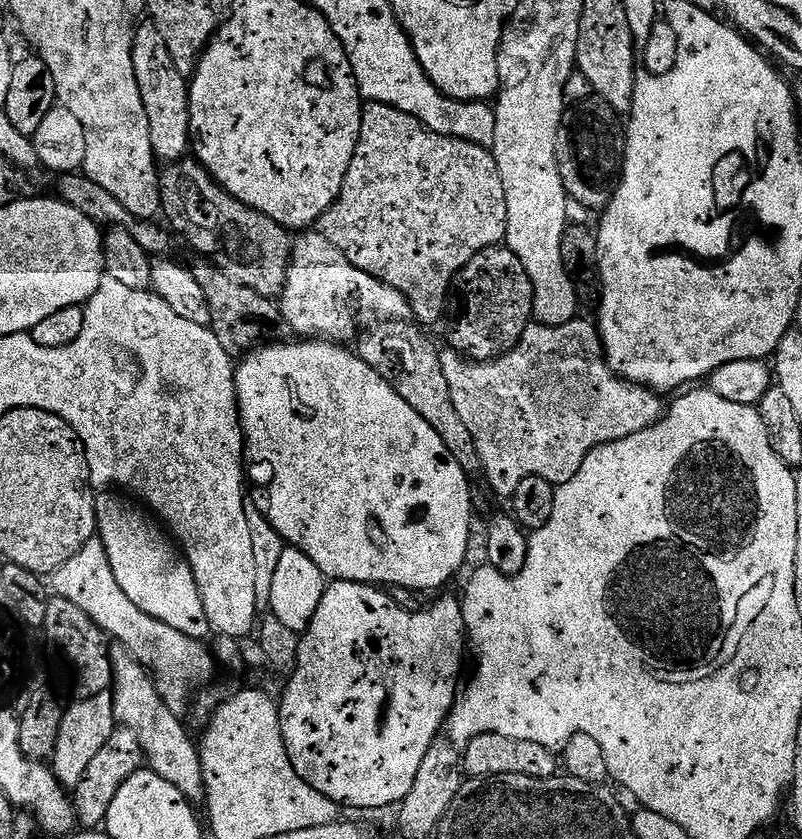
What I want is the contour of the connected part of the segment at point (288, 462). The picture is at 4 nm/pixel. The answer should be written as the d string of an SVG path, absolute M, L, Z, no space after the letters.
M301 339L300 344L293 342L278 342L265 345L250 352L243 357L242 363L236 368L236 399L240 405L240 424L244 427L244 451L247 459L256 464L269 464L272 467L272 488L264 492L264 497L258 500L260 509L264 511L268 521L278 530L278 534L284 539L285 545L302 550L318 570L329 581L349 580L359 584L373 586L388 586L384 584L397 584L400 588L417 588L424 592L427 588L440 588L460 567L468 556L468 539L472 536L472 488L468 485L469 473L458 466L458 458L446 446L446 442L382 378L374 371L362 357L351 347L337 344L330 340Z

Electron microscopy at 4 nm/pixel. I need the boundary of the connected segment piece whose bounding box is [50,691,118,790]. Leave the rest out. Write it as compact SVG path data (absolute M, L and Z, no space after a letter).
M111 691L94 694L94 698L76 700L72 705L70 703L67 705L62 718L62 730L58 730L58 746L50 761L52 773L65 790L74 790L78 782L82 782L82 774L86 774L90 762L94 762L94 758L98 758L98 752L110 742L117 727Z

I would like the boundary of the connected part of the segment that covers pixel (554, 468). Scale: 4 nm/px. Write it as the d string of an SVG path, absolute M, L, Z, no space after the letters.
M583 318L571 320L570 323L562 326L546 326L533 322L522 334L518 346L505 356L498 357L497 360L470 360L460 352L444 350L441 351L440 361L442 362L442 374L446 374L446 382L450 386L454 410L458 410L458 418L462 418L462 422L466 422L466 430L470 430L470 438L474 438L474 446L478 446L482 476L485 476L489 486L504 498L510 498L526 478L537 476L555 486L570 482L570 478L574 478L574 474L578 474L582 462L586 462L586 458L595 448L610 442L618 442L622 438L630 438L630 434L638 434L640 430L654 426L666 412L666 404L660 401L663 400L661 393L653 392L651 388L643 388L641 384L632 384L614 371L608 364L607 357L604 356L604 344L600 341L599 327L593 321L591 324L590 321L583 320Z

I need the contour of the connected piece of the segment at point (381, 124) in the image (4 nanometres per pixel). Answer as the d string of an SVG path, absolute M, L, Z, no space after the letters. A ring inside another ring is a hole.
M365 103L356 157L350 162L350 170L346 170L346 182L342 186L340 197L324 215L322 231L326 238L330 238L330 242L334 242L334 246L338 246L338 250L342 250L342 254L346 254L346 258L350 258L350 262L354 262L354 266L358 266L358 270L366 270L366 274L386 282L386 286L394 286L394 290L398 290L398 294L402 294L406 298L406 302L412 308L413 317L421 325L436 324L444 316L444 307L447 304L449 307L450 293L453 291L454 281L459 277L460 272L479 252L497 247L507 237L506 190L502 184L502 174L498 168L498 162L489 149L478 146L474 142L434 134L434 130L430 130L425 124L418 122L418 118L414 118L394 106Z

